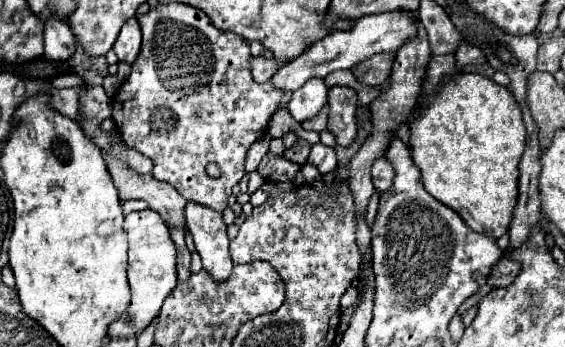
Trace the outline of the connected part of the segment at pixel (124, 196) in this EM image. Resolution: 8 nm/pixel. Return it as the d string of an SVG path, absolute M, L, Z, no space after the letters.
M106 155L106 165L120 193L120 201L142 199L150 205L150 209L162 215L168 227L186 227L186 199L170 183L158 181L150 173L134 173L122 161L116 161L110 155Z

